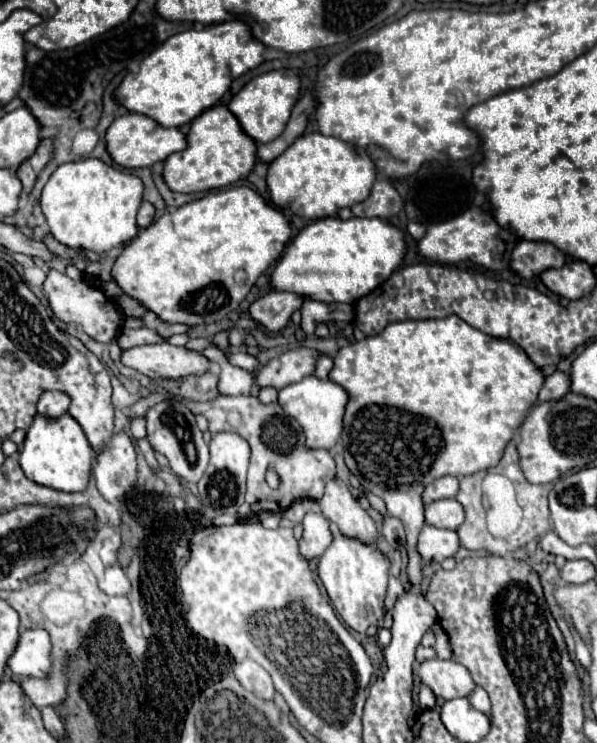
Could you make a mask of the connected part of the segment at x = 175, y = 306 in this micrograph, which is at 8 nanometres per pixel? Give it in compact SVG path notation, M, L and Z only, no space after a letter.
M230 187L208 193L176 211L166 211L122 249L110 273L128 297L156 313L160 321L168 325L182 323L188 327L210 325L226 319L244 301L256 279L280 257L290 237L290 225L278 207L266 203L250 187Z

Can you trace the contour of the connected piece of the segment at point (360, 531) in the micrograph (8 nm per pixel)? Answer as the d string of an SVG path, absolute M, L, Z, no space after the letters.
M338 477L326 483L326 493L318 503L324 517L336 523L342 535L352 537L356 541L364 541L366 545L378 543L380 533L376 523L352 497L350 487L342 483Z

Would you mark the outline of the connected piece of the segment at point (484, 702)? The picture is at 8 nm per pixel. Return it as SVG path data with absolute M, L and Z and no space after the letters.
M476 687L476 689L474 689L474 693L472 693L472 697L470 697L470 703L472 703L474 709L478 709L478 711L482 711L484 715L490 717L490 699L488 699L488 695L484 693L482 687Z

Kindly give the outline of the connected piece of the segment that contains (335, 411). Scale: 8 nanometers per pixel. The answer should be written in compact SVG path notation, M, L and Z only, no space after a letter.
M310 375L298 383L292 383L278 391L278 403L284 409L286 417L292 417L304 431L308 449L330 449L336 445L342 431L342 417L348 403L348 393L332 381L320 381Z

